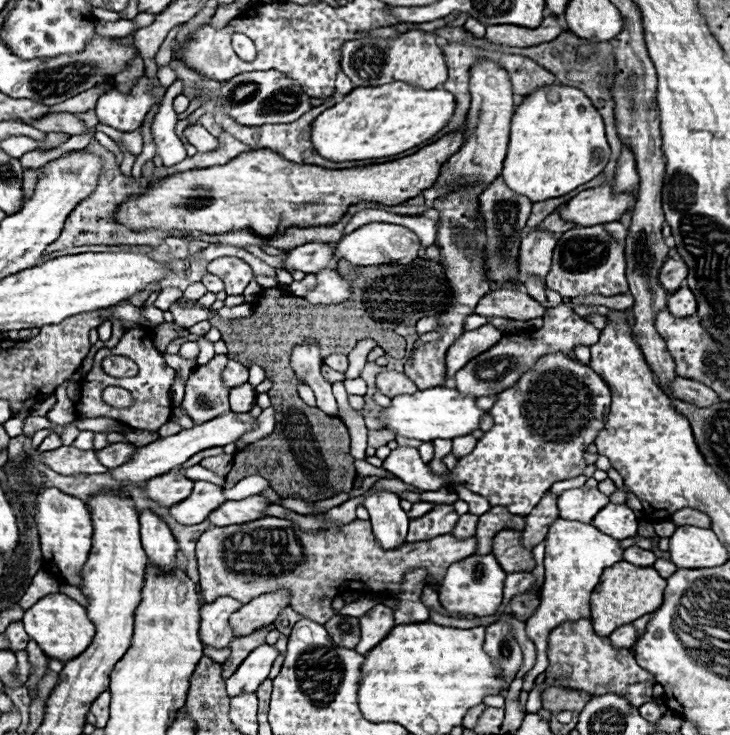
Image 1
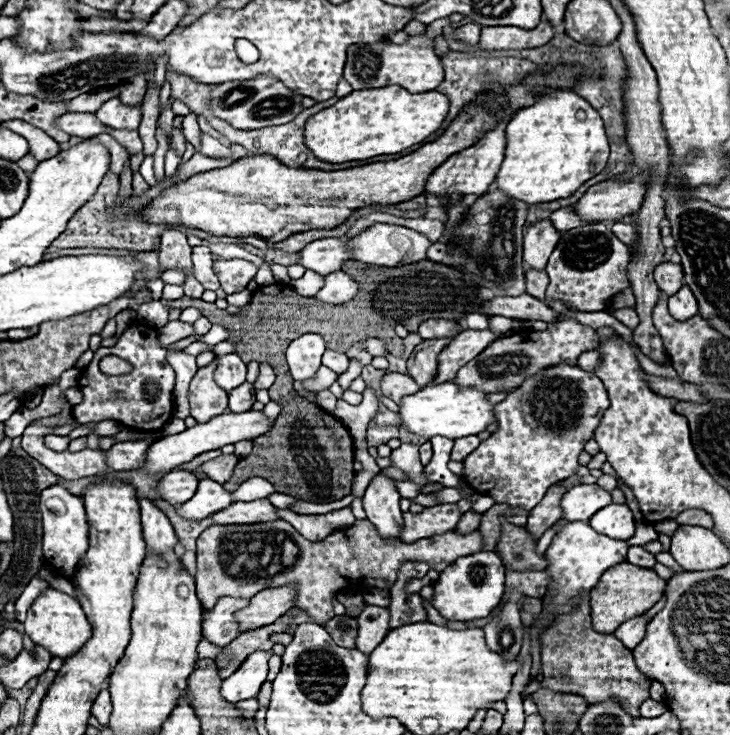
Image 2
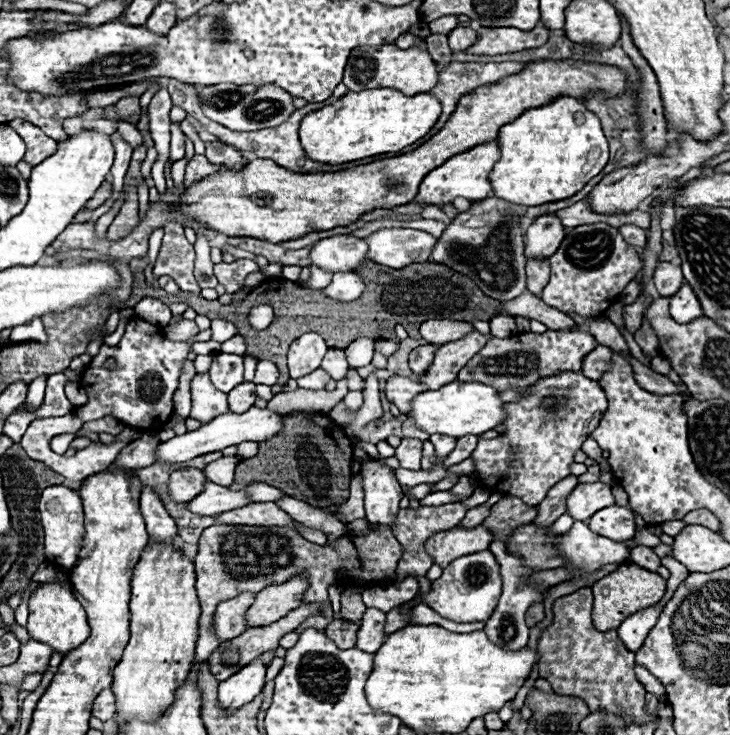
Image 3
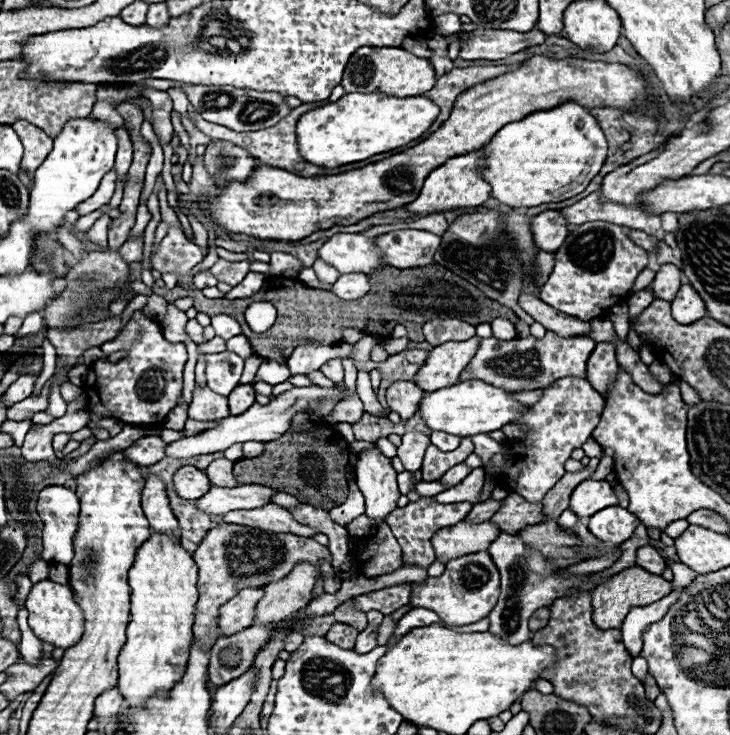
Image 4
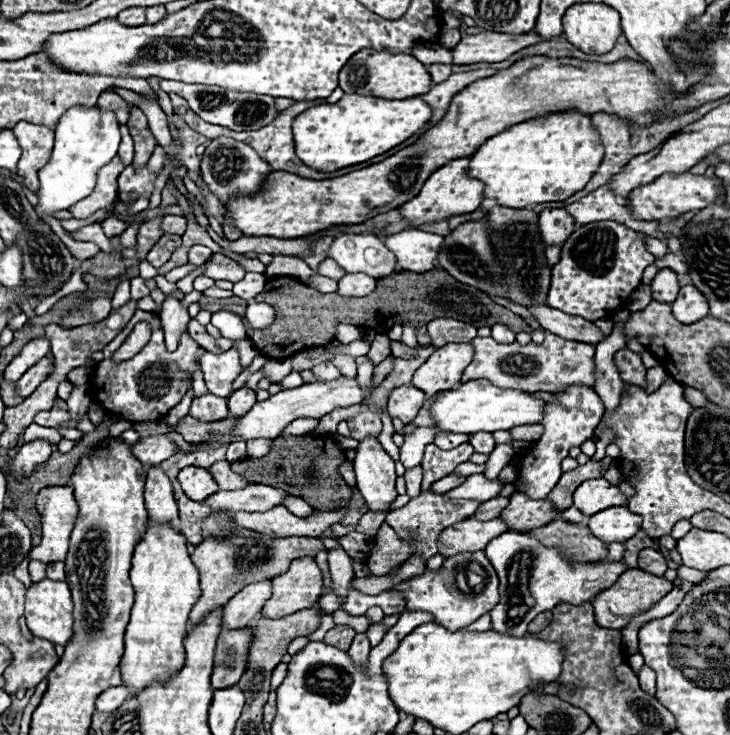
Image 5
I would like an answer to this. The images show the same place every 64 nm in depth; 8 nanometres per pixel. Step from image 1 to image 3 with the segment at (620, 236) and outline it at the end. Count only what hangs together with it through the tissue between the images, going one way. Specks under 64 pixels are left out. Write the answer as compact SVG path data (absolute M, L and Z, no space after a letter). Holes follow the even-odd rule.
M620 226L618 230L620 230L620 234L624 236L624 240L626 240L628 244L646 248L646 232L640 230L638 226Z

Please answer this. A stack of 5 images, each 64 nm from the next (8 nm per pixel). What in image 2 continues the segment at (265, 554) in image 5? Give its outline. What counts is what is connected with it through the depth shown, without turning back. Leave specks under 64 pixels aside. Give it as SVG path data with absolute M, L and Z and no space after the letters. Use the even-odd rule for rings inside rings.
M284 520L210 526L198 538L196 592L202 608L210 610L222 596L252 598L260 590L296 582L296 606L310 614L316 622L324 624L334 618L334 612L328 612L328 606L332 606L332 592L353 585L390 590L402 562L424 560L430 564L430 568L442 572L456 558L476 554L482 548L484 536L480 530L470 534L458 534L452 530L428 540L418 540L416 544L404 544L400 540L382 540L376 526L372 526L368 520L356 520L354 526L336 530L322 542L308 542ZM202 638L200 644L198 644L198 660L202 660L202 658L214 658L216 654L220 654L220 648L216 644L208 642L206 638Z

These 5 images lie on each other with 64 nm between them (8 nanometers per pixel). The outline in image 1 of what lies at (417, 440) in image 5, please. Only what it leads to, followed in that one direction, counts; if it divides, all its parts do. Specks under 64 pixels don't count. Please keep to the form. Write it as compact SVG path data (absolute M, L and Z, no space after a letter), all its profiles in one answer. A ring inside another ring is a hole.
M400 446L392 450L390 456L384 460L384 468L396 474L406 484L412 484L420 490L438 490L448 486L442 476L434 476L430 472L428 464L420 460L418 450L410 446Z

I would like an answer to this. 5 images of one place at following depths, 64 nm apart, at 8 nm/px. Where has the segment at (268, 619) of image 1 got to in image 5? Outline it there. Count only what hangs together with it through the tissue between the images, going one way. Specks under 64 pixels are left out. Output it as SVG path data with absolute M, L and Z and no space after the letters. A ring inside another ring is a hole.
M312 556L296 558L290 568L272 580L272 598L264 604L266 618L282 618L312 608L324 592L324 572Z

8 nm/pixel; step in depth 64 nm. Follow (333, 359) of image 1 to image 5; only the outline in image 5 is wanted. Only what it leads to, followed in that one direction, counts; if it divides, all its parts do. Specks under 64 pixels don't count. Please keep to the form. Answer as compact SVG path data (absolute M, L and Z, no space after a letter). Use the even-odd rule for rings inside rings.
M322 362L322 364L314 366L314 368L312 368L312 374L314 374L316 380L332 380L332 378L340 378L340 376L342 376L342 374L338 372L338 368L332 366L330 362Z

